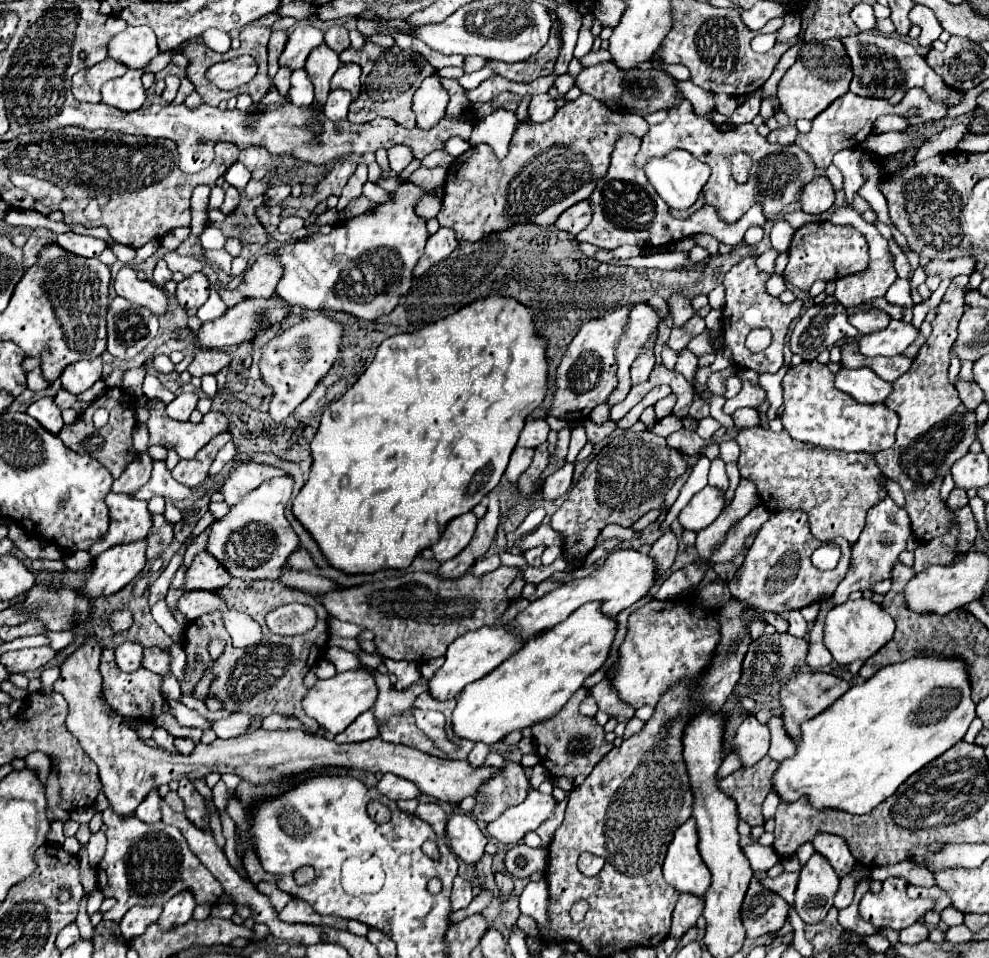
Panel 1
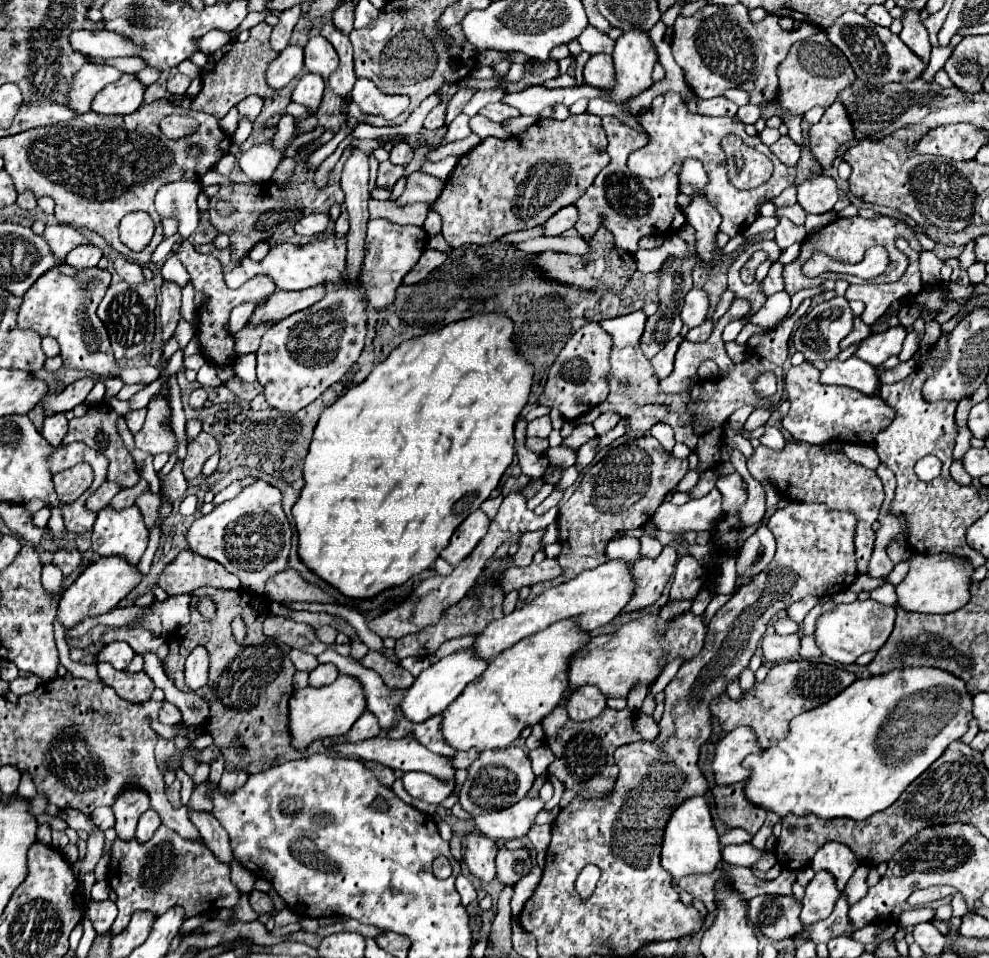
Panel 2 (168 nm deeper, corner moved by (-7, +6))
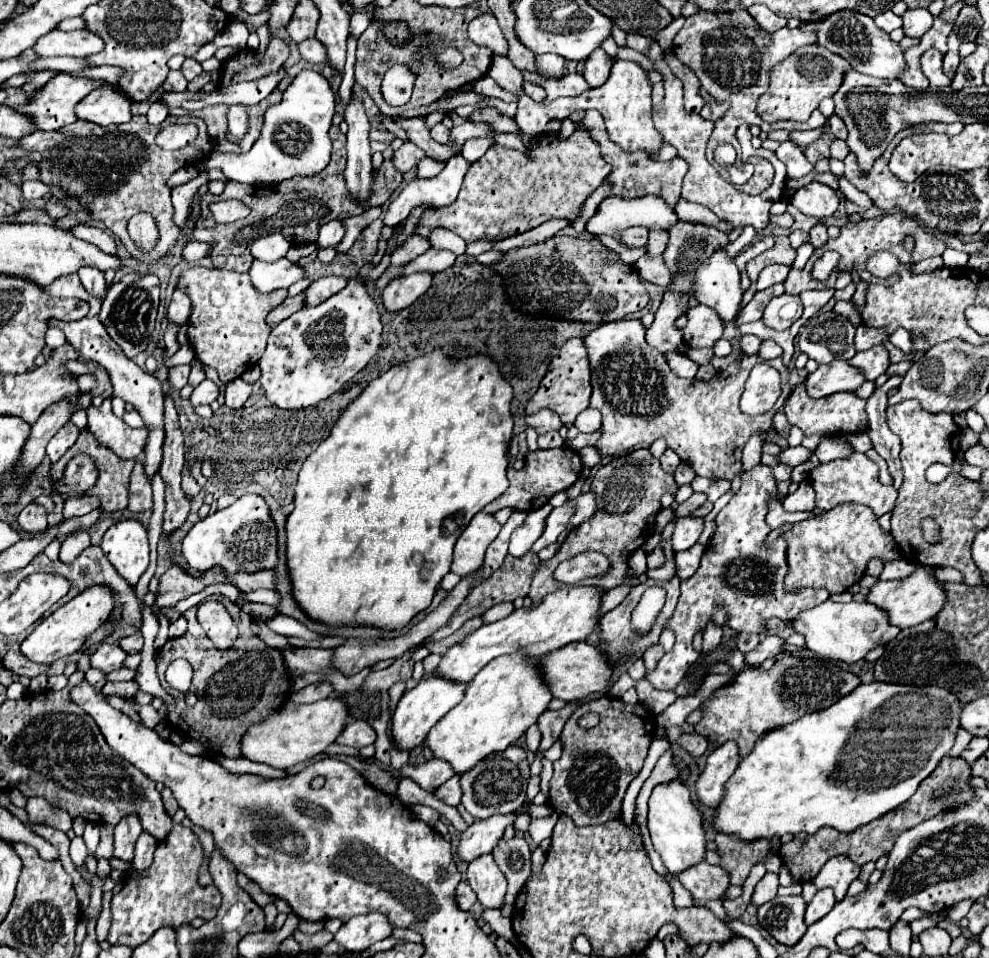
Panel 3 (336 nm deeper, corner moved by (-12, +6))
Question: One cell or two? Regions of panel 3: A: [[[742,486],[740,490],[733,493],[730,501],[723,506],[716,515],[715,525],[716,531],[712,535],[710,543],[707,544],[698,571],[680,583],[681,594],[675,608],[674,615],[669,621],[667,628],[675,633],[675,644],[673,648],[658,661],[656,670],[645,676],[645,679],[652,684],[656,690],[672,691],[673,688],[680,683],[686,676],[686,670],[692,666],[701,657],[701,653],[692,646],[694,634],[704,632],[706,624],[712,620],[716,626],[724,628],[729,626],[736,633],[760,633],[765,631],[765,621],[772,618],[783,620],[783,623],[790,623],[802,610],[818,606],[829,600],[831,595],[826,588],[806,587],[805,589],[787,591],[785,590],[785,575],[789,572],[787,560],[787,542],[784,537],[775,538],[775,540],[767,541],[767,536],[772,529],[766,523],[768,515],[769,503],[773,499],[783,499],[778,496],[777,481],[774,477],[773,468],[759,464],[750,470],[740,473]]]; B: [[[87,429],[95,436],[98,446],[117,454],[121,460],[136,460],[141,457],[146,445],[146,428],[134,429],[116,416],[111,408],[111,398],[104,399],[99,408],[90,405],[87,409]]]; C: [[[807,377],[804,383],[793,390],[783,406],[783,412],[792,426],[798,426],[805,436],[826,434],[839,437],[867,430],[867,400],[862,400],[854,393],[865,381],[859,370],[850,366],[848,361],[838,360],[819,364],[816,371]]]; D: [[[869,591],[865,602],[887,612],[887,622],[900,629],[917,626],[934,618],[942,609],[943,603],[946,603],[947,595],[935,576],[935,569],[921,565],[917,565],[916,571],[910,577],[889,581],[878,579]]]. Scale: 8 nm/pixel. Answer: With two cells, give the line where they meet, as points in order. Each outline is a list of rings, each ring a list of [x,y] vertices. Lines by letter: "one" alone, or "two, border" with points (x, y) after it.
A: one
B: one
C: two, border (804, 382), (805, 391), (814, 398), (829, 396), (837, 391), (853, 392)
D: one

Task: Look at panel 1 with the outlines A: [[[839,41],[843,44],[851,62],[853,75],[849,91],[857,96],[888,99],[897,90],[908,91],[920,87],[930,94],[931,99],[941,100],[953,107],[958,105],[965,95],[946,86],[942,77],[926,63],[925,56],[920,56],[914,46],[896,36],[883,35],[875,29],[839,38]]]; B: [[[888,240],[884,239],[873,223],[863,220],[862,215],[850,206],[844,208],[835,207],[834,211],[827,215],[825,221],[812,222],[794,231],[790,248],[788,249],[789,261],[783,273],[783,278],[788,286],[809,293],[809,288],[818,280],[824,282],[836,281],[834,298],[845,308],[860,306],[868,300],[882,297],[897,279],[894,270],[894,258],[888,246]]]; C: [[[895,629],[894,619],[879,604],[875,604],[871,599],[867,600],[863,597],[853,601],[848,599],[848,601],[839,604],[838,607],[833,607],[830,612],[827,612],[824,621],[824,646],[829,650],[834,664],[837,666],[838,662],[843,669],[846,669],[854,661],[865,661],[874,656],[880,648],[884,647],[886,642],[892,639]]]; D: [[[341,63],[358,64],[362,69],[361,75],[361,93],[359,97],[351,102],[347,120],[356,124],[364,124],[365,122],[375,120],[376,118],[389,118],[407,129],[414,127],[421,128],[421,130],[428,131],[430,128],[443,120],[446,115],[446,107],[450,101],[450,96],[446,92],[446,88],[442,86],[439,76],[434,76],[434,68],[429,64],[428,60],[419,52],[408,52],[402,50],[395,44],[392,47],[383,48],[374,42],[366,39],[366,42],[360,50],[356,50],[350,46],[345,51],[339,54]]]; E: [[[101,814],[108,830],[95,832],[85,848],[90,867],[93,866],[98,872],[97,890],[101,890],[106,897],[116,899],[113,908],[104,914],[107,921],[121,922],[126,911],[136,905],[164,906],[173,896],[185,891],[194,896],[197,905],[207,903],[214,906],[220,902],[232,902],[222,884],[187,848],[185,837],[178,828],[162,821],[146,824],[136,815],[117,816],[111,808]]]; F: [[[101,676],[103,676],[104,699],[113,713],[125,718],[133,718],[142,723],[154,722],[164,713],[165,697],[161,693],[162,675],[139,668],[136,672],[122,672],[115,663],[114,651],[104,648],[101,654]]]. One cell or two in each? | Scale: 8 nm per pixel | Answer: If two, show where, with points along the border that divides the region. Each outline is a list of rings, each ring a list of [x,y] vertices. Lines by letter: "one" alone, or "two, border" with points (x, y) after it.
A: one
B: two, border (825, 221), (855, 227), (868, 245), (868, 266), (861, 272), (843, 275), (836, 281)
C: one
D: two, border (433, 75), (429, 75), (413, 94), (412, 109), (415, 115), (416, 126)
E: two, border (105, 832), (106, 846), (96, 868)
F: one

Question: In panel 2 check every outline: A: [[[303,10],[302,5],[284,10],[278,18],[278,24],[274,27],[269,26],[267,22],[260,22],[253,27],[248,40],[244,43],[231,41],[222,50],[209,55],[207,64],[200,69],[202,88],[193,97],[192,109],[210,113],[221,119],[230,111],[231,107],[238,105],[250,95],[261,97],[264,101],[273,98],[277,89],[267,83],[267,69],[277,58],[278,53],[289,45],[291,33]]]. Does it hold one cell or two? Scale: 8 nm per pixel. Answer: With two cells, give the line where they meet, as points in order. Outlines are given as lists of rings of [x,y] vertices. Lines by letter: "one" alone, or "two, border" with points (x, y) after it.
A: two, border (273, 27), (269, 34), (269, 44), (277, 53)

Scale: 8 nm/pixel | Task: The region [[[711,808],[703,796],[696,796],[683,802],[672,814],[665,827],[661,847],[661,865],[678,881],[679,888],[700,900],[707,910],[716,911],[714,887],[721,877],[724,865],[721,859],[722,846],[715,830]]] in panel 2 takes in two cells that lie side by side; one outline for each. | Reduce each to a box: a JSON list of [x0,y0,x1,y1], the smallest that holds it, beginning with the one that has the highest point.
[[661,796,722,881],[678,863,724,913]]

